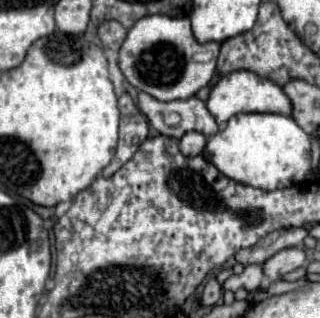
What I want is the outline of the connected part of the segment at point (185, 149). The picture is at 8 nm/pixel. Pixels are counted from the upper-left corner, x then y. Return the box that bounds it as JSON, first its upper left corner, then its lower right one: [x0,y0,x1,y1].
[180,131,206,157]

